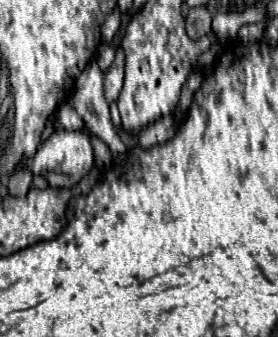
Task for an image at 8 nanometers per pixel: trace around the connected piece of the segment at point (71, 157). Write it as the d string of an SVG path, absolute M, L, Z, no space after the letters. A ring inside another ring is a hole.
M56 129L38 149L38 153L22 163L22 167L28 167L34 175L42 175L54 189L78 185L80 179L92 169L92 165L94 165L94 153L92 153L88 133L66 131L66 129Z

